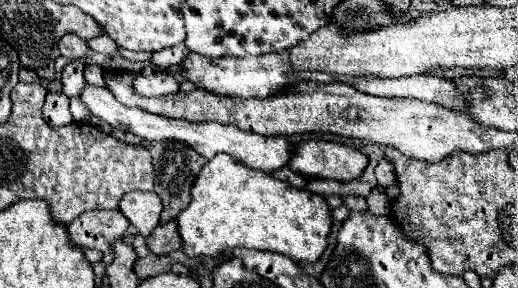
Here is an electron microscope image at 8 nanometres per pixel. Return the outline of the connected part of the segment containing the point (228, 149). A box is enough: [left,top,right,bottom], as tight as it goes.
[80,84,292,172]

